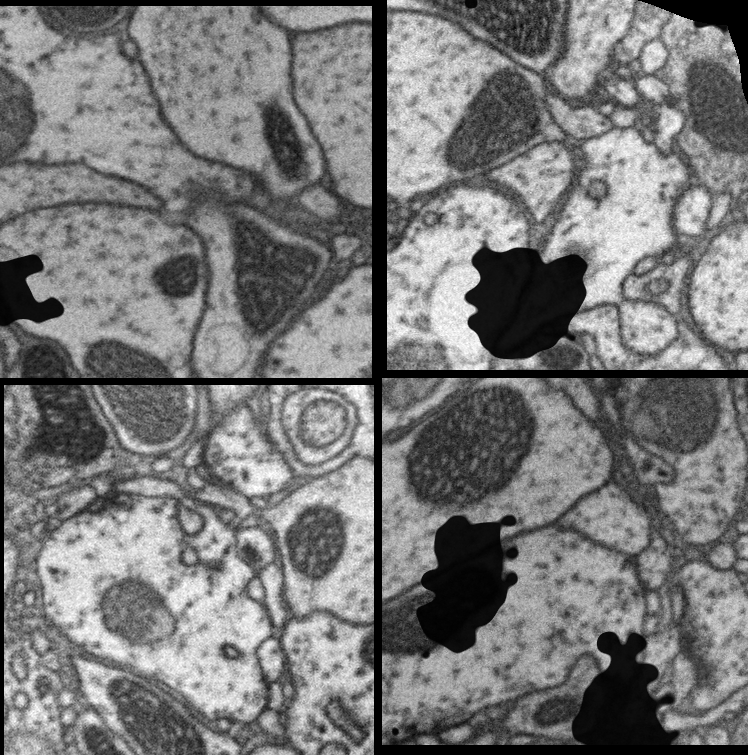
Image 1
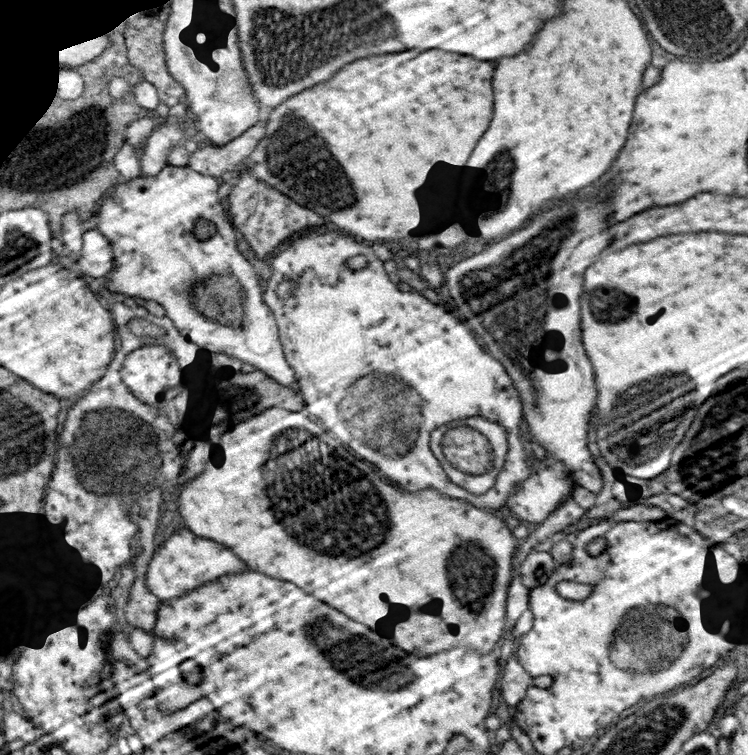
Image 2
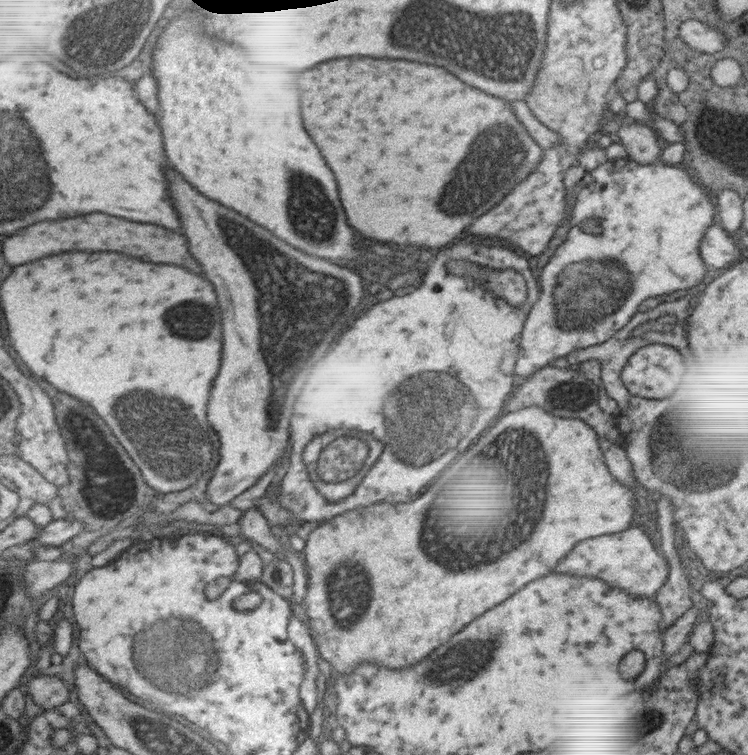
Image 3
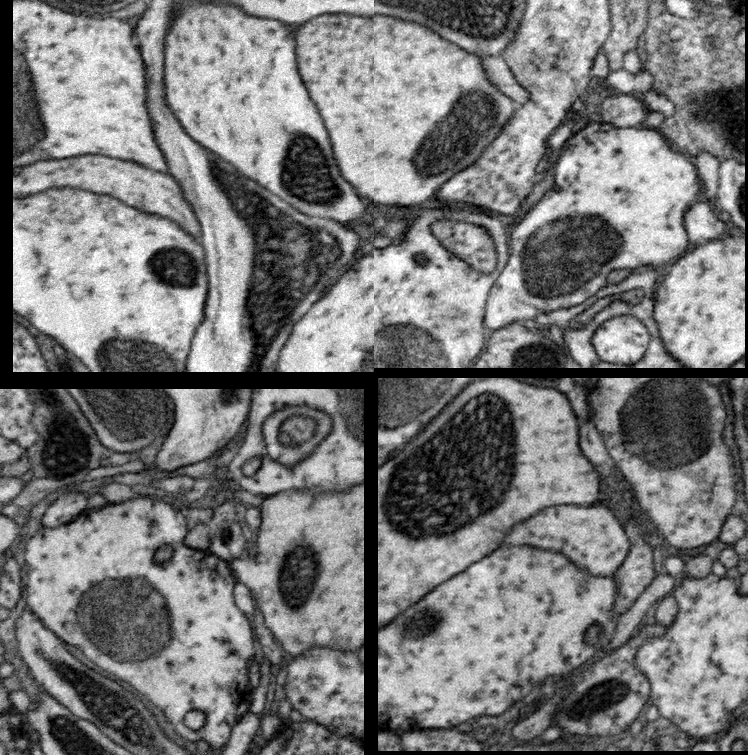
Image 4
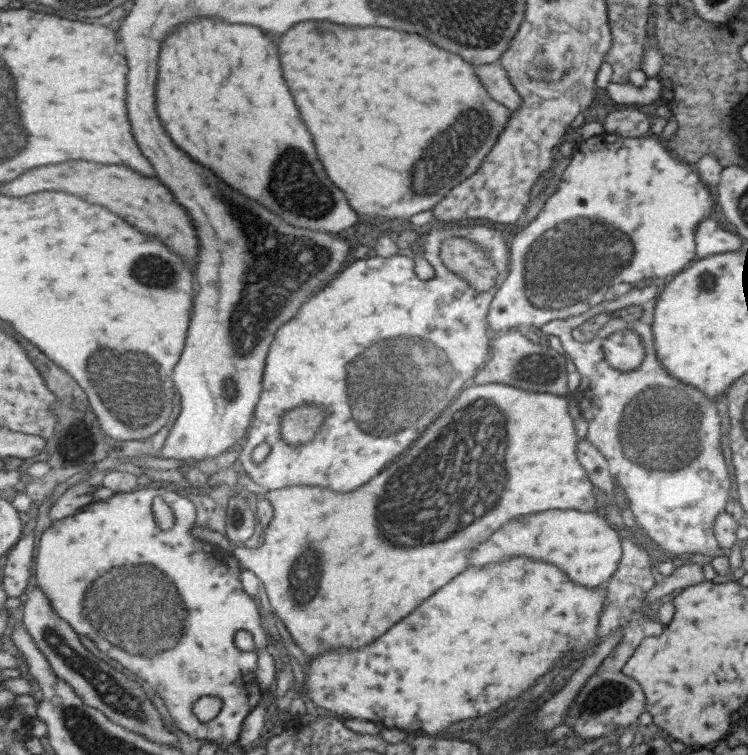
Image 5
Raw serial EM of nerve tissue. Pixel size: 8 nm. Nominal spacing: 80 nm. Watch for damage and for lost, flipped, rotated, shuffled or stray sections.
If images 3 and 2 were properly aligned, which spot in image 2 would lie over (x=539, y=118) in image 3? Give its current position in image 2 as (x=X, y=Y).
(x=258, y=120)

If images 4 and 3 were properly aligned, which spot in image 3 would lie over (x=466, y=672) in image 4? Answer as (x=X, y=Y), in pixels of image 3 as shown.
(x=507, y=707)

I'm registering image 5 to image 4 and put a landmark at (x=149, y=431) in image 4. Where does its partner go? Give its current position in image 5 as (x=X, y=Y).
(x=160, y=420)

